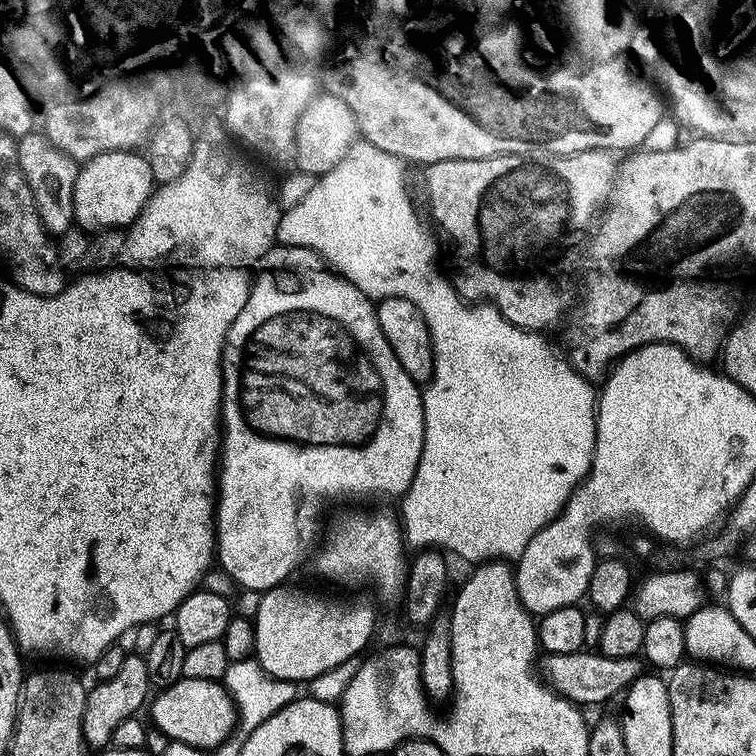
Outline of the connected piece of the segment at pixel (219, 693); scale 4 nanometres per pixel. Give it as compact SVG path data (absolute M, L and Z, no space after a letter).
M179 678L168 688L155 693L151 708L151 723L158 730L162 730L162 734L166 734L169 741L205 750L213 750L229 739L237 723L237 711L223 683L210 680Z

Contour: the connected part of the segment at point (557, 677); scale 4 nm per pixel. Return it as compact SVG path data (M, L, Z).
M581 650L574 654L545 655L542 679L560 696L565 696L572 704L604 704L627 692L628 687L640 676L645 675L646 664L640 656L630 658L606 658L598 650Z

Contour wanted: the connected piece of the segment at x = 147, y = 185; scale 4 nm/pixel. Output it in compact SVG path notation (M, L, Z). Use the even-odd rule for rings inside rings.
M127 150L98 154L94 159L83 161L79 165L79 172L73 186L75 223L84 230L91 230L90 228L98 228L97 230L127 229L139 220L140 213L144 211L144 205L148 203L148 198L153 191L154 181L150 174L150 166L139 151Z

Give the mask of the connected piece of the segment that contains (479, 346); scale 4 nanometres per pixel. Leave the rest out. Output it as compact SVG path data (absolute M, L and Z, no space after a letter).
M357 142L352 145L330 171L324 173L310 194L306 195L300 205L280 217L280 225L276 231L277 241L281 245L290 248L309 248L318 253L320 259L327 262L345 280L350 281L355 288L362 290L369 298L383 298L393 296L409 300L424 316L426 326L432 335L432 378L423 389L424 398L424 445L418 462L418 470L412 479L412 485L404 493L399 501L400 512L398 519L402 525L404 539L407 547L412 550L443 550L445 553L453 552L464 560L471 562L487 562L499 560L512 562L519 558L526 550L530 538L538 534L538 530L546 527L551 520L556 519L564 508L564 504L572 497L572 492L580 484L580 481L588 475L592 465L592 451L596 441L596 401L597 393L593 385L585 380L567 359L558 357L552 353L552 348L543 339L539 332L533 332L527 328L514 326L505 316L487 302L476 302L469 306L461 300L455 287L436 269L436 244L428 237L428 232L420 228L420 218L416 214L416 208L408 197L408 184L404 181L405 165L396 157L378 150L370 143Z

